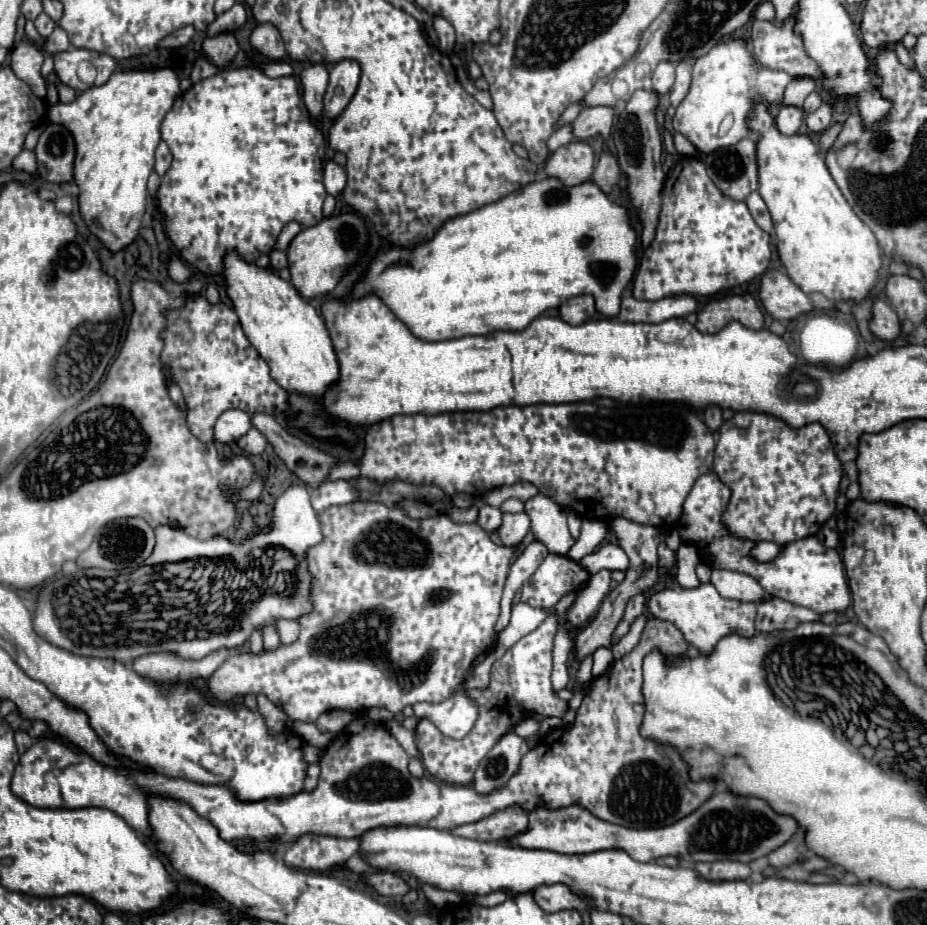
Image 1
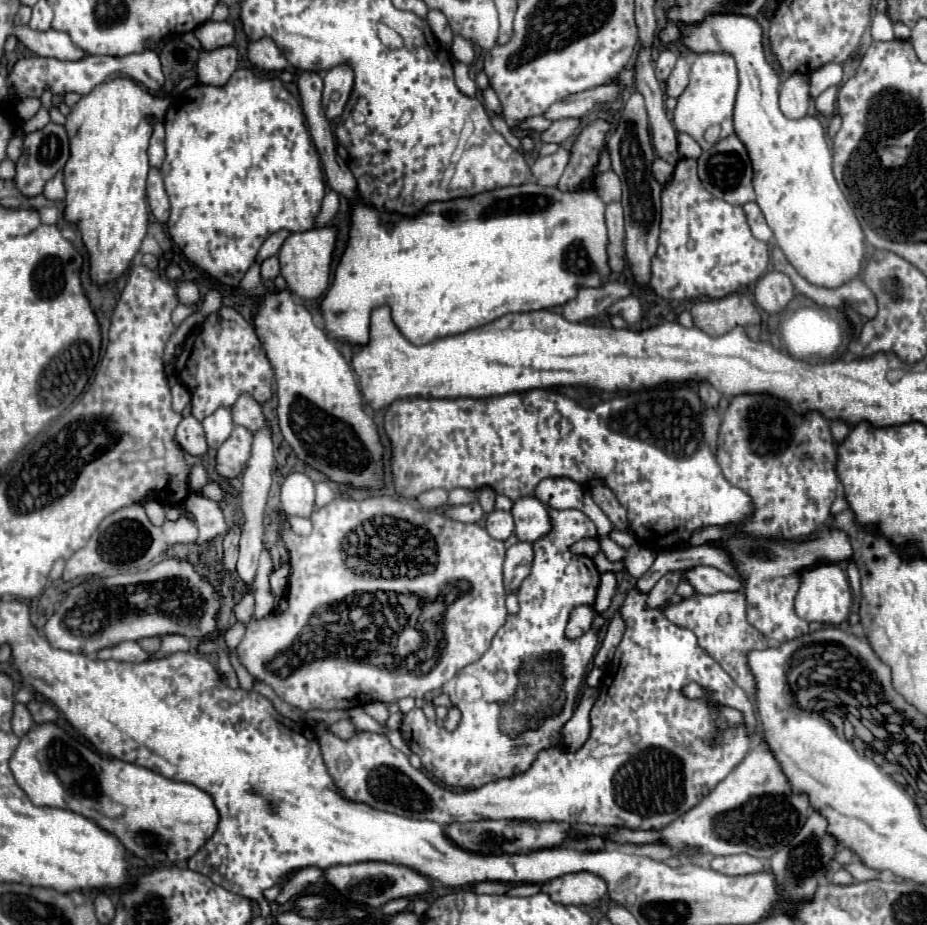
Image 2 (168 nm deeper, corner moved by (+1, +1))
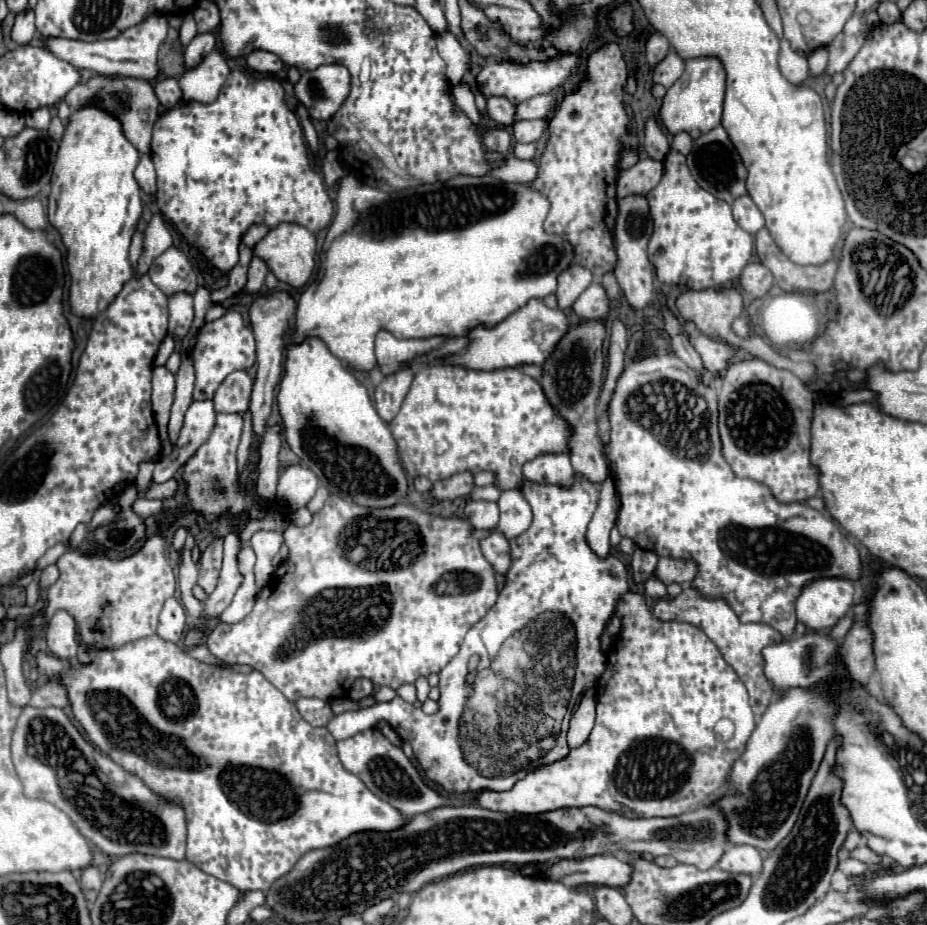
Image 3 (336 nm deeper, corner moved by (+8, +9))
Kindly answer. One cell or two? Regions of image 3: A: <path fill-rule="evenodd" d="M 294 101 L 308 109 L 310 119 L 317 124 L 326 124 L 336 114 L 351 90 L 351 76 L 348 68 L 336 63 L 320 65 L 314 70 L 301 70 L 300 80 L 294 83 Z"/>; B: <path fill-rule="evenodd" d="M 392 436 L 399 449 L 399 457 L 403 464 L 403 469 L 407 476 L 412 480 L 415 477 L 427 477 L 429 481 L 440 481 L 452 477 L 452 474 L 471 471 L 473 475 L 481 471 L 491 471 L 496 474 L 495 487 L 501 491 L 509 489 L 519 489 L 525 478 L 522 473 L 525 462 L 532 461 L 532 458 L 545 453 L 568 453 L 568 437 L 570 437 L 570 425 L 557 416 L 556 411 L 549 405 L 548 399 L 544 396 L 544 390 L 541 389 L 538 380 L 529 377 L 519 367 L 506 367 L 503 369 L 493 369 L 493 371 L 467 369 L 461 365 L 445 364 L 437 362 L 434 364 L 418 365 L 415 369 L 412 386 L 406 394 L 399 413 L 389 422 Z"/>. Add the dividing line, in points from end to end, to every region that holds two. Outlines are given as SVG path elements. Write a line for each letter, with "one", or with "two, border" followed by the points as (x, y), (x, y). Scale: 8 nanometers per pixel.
A: one
B: one

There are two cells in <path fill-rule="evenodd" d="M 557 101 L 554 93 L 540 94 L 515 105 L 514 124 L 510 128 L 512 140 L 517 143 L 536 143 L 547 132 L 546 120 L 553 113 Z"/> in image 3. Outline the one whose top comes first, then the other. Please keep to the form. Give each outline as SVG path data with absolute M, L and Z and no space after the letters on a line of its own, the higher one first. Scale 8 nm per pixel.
M554 93L536 95L527 101L522 101L519 105L515 105L516 112L513 113L513 120L516 122L549 117L553 113L556 104Z
M546 120L516 121L510 128L512 140L517 143L536 143L547 132Z

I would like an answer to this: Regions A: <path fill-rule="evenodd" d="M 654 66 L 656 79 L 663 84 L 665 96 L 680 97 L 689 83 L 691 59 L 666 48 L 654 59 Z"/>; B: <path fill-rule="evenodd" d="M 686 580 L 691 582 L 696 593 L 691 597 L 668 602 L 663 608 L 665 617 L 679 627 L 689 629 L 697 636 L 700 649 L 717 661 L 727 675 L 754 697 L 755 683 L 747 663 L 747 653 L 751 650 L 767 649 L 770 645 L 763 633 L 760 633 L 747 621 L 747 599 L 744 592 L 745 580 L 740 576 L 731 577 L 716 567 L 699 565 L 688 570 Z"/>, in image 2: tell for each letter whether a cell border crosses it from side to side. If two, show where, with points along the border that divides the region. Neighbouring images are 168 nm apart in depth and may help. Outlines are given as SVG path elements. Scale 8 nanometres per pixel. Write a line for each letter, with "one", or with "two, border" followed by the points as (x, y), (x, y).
A: two, border (679, 55), (676, 58), (672, 71), (663, 84)
B: two, border (743, 590), (716, 592), (714, 594), (696, 593)

